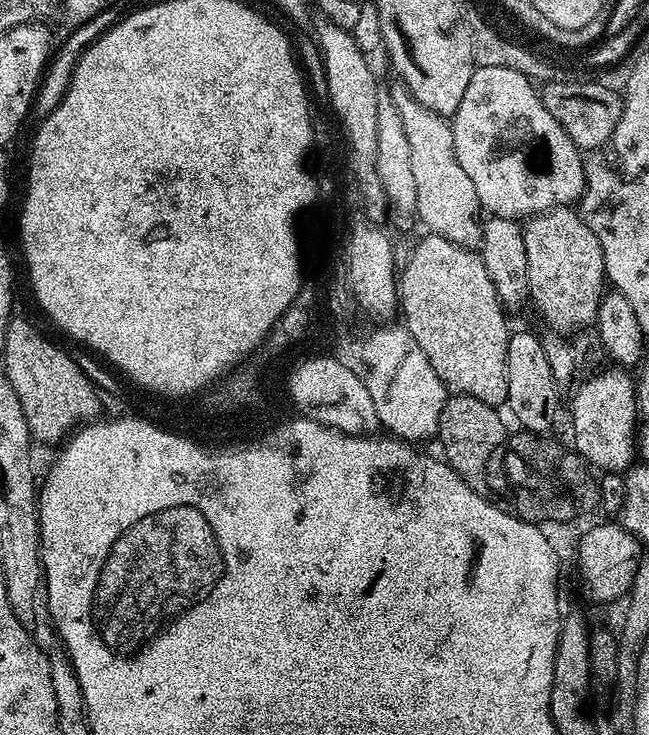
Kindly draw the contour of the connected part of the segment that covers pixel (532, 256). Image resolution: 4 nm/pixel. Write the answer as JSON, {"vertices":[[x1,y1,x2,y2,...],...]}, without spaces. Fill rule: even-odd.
{"vertices":[[575,207,551,208,548,212,539,212,523,225,526,242,526,266,528,267,528,295,531,303,536,303,540,316,551,331,572,334,581,328,587,328,595,321,600,305,600,297,606,291,604,259,602,246,594,238,594,230,580,215]]}

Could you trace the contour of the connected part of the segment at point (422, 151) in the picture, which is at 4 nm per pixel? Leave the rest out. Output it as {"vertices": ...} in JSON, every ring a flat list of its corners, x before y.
{"vertices":[[393,84,390,88,392,101,398,106,406,139,410,141,410,171,414,173,414,183,418,186,418,220,433,236,441,236,464,248,479,249,482,238,480,199,478,190,474,190,474,182,470,182,466,170,462,170,458,162,451,123,423,108,405,84]]}

